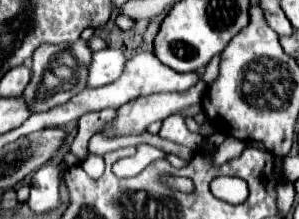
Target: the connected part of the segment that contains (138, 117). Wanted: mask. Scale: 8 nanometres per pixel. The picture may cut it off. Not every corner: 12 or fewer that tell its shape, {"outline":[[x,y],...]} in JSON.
{"outline":[[203,78],[187,92],[135,98],[117,110],[105,134],[139,134],[197,102]]}

